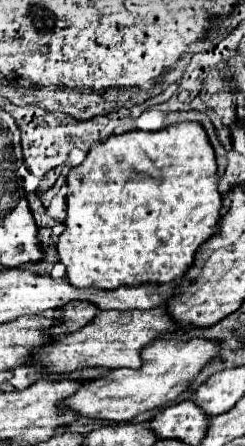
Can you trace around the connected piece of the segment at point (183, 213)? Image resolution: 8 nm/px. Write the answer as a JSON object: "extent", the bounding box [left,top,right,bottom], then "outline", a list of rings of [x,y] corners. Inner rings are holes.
{"extent":[56,121,220,289],"outline":[[[184,121],[160,131],[136,129],[112,135],[106,143],[94,145],[84,163],[68,173],[66,229],[56,245],[60,263],[66,265],[66,279],[80,289],[180,281],[192,267],[198,247],[218,233],[220,209],[214,149],[200,123]]]}

